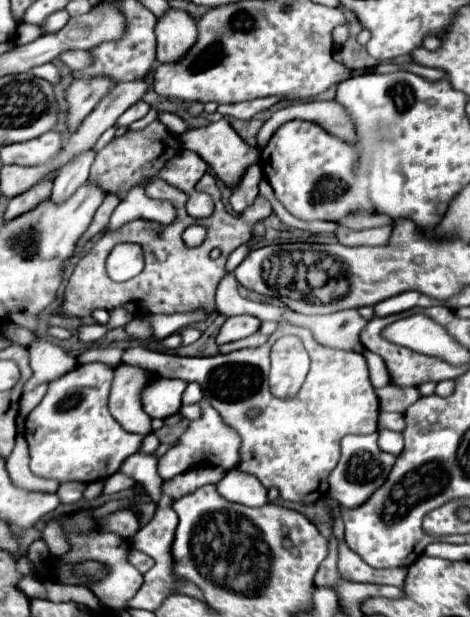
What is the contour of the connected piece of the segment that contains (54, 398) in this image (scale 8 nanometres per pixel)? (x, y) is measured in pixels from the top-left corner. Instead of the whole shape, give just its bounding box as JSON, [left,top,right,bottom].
[25,363,145,483]

